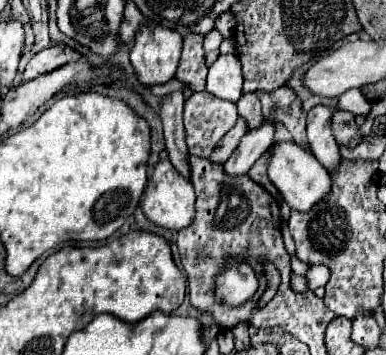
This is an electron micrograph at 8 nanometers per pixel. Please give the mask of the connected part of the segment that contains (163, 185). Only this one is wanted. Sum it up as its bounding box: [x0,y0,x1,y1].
[141,161,195,231]

